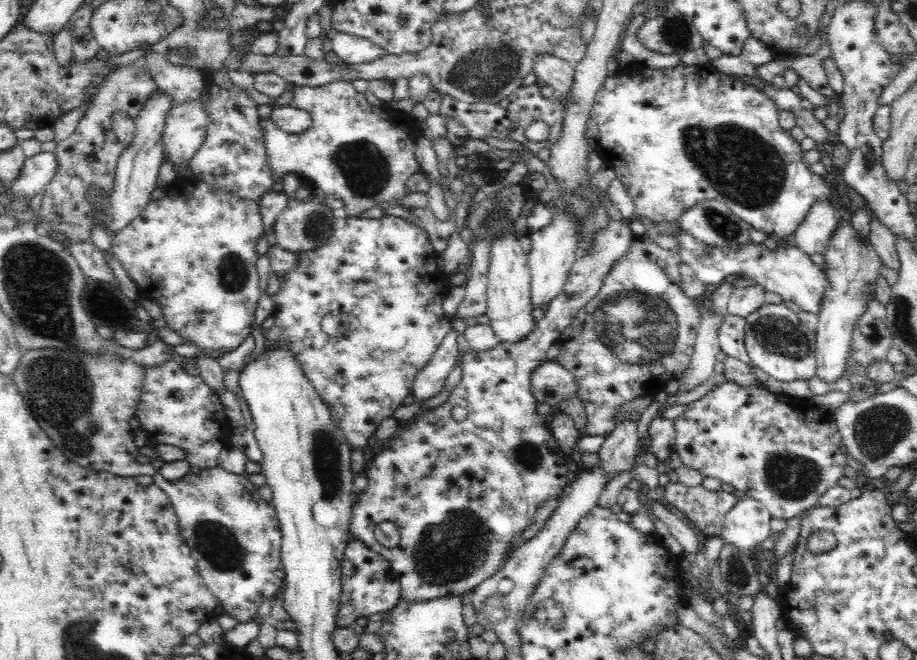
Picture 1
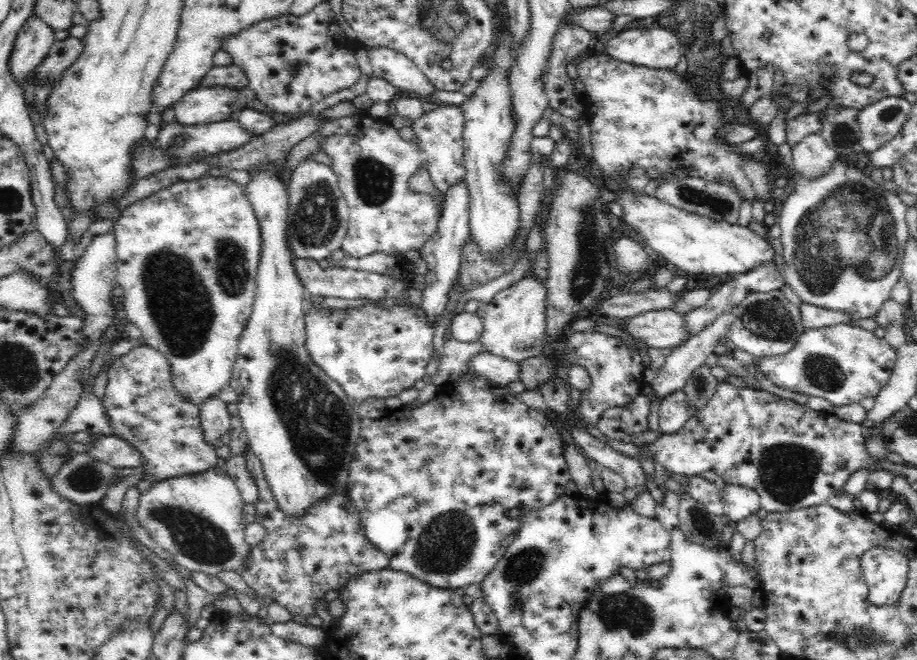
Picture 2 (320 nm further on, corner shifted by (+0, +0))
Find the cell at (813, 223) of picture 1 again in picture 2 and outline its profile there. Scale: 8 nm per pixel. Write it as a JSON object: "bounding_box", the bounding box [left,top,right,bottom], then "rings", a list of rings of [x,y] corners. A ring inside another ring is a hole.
{"bounding_box":[792,133,838,178],"rings":[[[811,133],[792,150],[794,166],[804,178],[818,178],[828,171],[838,156],[818,133]]]}

